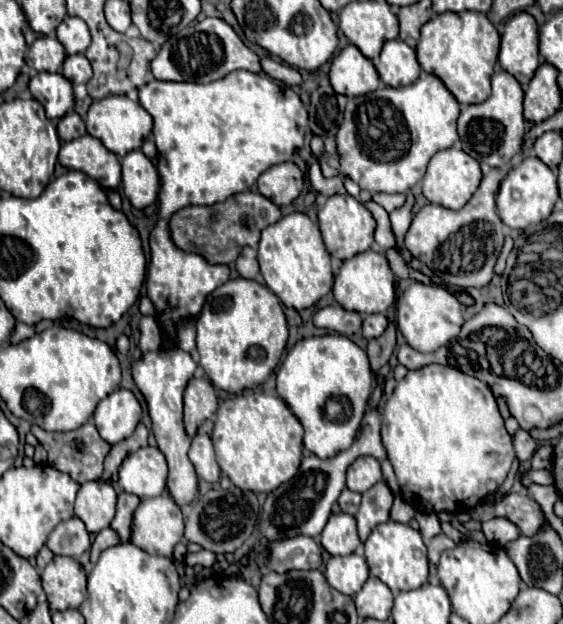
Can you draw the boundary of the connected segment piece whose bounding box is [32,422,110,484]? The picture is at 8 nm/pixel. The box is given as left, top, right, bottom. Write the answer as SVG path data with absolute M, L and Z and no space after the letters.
M92 422L80 426L78 430L70 430L70 432L46 432L40 426L32 426L32 434L38 438L38 442L48 450L48 464L54 466L60 472L70 474L78 484L90 482L90 480L98 480L102 474L102 462L104 456L110 450L110 444L106 444L96 426Z

